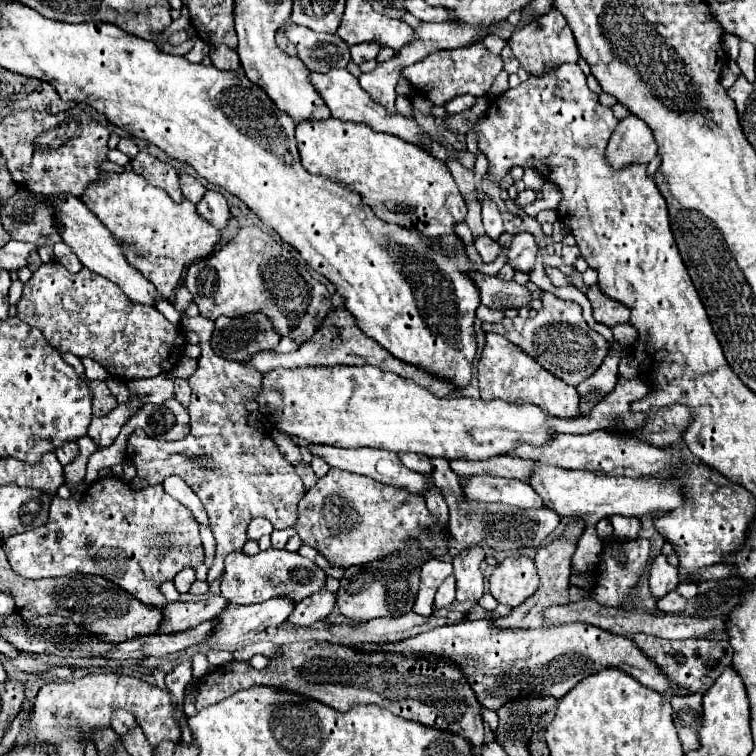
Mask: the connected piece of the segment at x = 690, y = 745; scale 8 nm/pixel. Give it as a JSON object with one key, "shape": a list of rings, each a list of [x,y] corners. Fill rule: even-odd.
{"shape":[[[688,694],[688,696],[672,696],[672,720],[676,724],[682,750],[690,752],[698,746],[698,730],[702,724],[702,696]]]}

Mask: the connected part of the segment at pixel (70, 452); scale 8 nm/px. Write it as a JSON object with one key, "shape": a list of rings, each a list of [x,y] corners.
{"shape":[[[66,442],[66,446],[62,446],[62,450],[56,450],[56,458],[62,462],[62,466],[74,462],[78,458],[78,444],[76,442]]]}

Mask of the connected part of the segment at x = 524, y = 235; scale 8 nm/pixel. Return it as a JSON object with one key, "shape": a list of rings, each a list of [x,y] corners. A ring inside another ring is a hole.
{"shape":[[[518,232],[510,244],[510,254],[508,254],[508,264],[514,270],[522,272],[532,272],[534,262],[536,262],[536,240],[530,232]]]}

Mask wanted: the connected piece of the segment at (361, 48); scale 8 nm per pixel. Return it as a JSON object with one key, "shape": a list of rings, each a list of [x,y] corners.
{"shape":[[[364,42],[364,44],[356,44],[350,46],[350,54],[352,54],[352,62],[354,64],[362,64],[366,60],[374,60],[380,52],[380,46],[374,42]]]}

